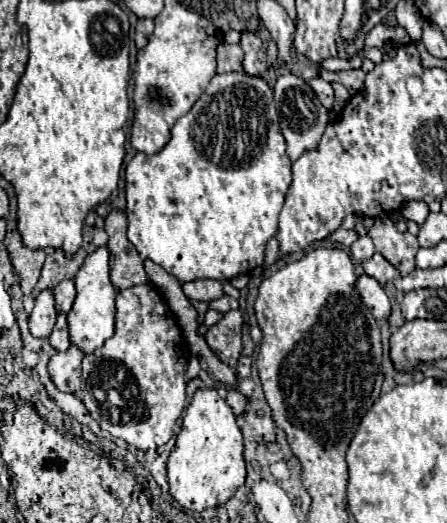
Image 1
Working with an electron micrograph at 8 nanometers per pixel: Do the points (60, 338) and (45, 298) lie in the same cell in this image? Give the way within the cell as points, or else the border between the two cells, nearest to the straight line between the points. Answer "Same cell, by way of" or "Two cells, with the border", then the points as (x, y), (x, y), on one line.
Two cells, with the border (48, 338), (52, 334), (52, 331), (54, 330), (57, 321), (57, 316), (59, 315), (59, 313)

